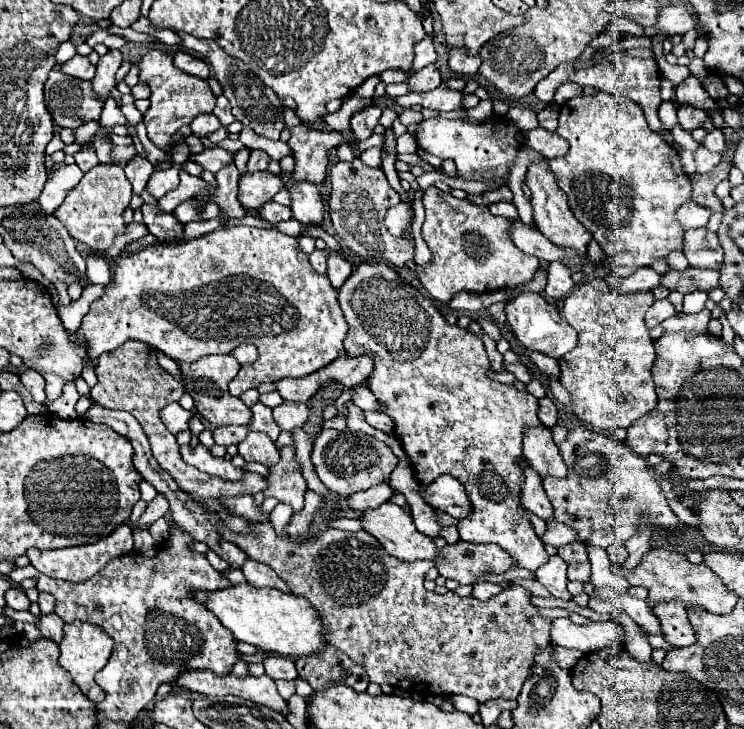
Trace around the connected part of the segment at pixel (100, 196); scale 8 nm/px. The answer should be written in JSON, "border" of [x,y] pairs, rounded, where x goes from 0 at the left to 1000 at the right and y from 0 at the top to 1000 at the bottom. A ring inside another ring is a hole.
{"border":[[[129,225],[110,241],[105,255],[91,263],[86,277],[73,288],[73,296],[89,310],[99,329],[118,335],[126,343],[145,343],[159,321],[169,318],[164,291],[175,277],[175,250],[159,225]]]}

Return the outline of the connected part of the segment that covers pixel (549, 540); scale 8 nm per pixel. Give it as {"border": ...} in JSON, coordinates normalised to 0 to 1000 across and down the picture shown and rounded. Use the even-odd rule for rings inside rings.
{"border":[[[747,713],[737,719],[734,733],[728,735],[728,743],[731,743],[731,746],[742,746],[742,749],[747,749],[747,752],[763,749],[763,746],[769,746],[769,743],[782,743],[782,746],[793,749],[790,743],[785,743],[785,741],[777,735],[777,730],[774,730],[772,724],[761,722],[761,719],[753,719],[753,716],[747,716]]]}

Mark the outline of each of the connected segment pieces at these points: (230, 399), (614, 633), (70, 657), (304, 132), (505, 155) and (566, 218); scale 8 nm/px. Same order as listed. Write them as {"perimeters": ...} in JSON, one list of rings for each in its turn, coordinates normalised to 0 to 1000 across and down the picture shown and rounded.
{"perimeters":[[[[272,488],[266,497],[239,497],[247,519],[250,538],[261,546],[263,562],[288,584],[301,582],[333,582],[336,560],[306,538],[306,524],[320,513],[323,499],[312,488]]],[[[745,848],[739,870],[747,886],[772,889],[785,897],[806,892],[809,886],[836,881],[836,859],[831,859],[831,853],[825,850],[774,859],[766,848]]],[[[97,853],[97,856],[86,859],[86,878],[81,881],[81,903],[78,905],[94,922],[102,941],[129,966],[140,960],[142,949],[129,938],[126,925],[142,914],[142,908],[151,897],[151,886],[153,886],[151,875],[134,859],[126,859],[121,853]]],[[[409,170],[390,176],[390,181],[386,198],[397,218],[395,246],[430,250],[438,244],[444,203],[460,198],[462,187],[454,181],[427,181]]],[[[578,162],[570,165],[559,181],[559,195],[578,211],[591,214],[594,219],[608,217],[613,222],[616,239],[626,247],[667,247],[683,244],[683,228],[688,225],[696,203],[704,195],[702,178],[680,162],[656,162],[645,170],[632,170],[624,165],[599,165]]],[[[726,217],[720,222],[712,225],[710,230],[710,241],[707,241],[707,255],[715,261],[715,285],[718,285],[718,305],[720,305],[720,313],[734,324],[739,326],[745,335],[750,337],[766,337],[772,343],[777,343],[780,348],[788,346],[788,337],[790,332],[796,329],[796,321],[780,310],[772,299],[772,294],[766,291],[763,285],[763,277],[761,277],[761,266],[755,266],[755,261],[747,255],[747,247],[745,247],[745,239],[739,236],[739,228],[737,228],[737,217]]]]}

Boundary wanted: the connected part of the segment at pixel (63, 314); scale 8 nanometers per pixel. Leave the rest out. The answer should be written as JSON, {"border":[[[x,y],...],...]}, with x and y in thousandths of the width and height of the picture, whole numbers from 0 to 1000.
{"border":[[[132,390],[118,392],[118,395],[113,395],[110,406],[108,406],[102,414],[97,414],[94,420],[78,422],[78,431],[81,431],[81,439],[83,439],[86,450],[94,453],[94,455],[105,453],[105,447],[108,447],[108,442],[110,442],[110,436],[113,436],[110,428],[118,428],[118,422],[121,422],[121,417],[126,414],[126,409],[132,409],[140,398],[142,398],[142,392],[132,392]]]}

